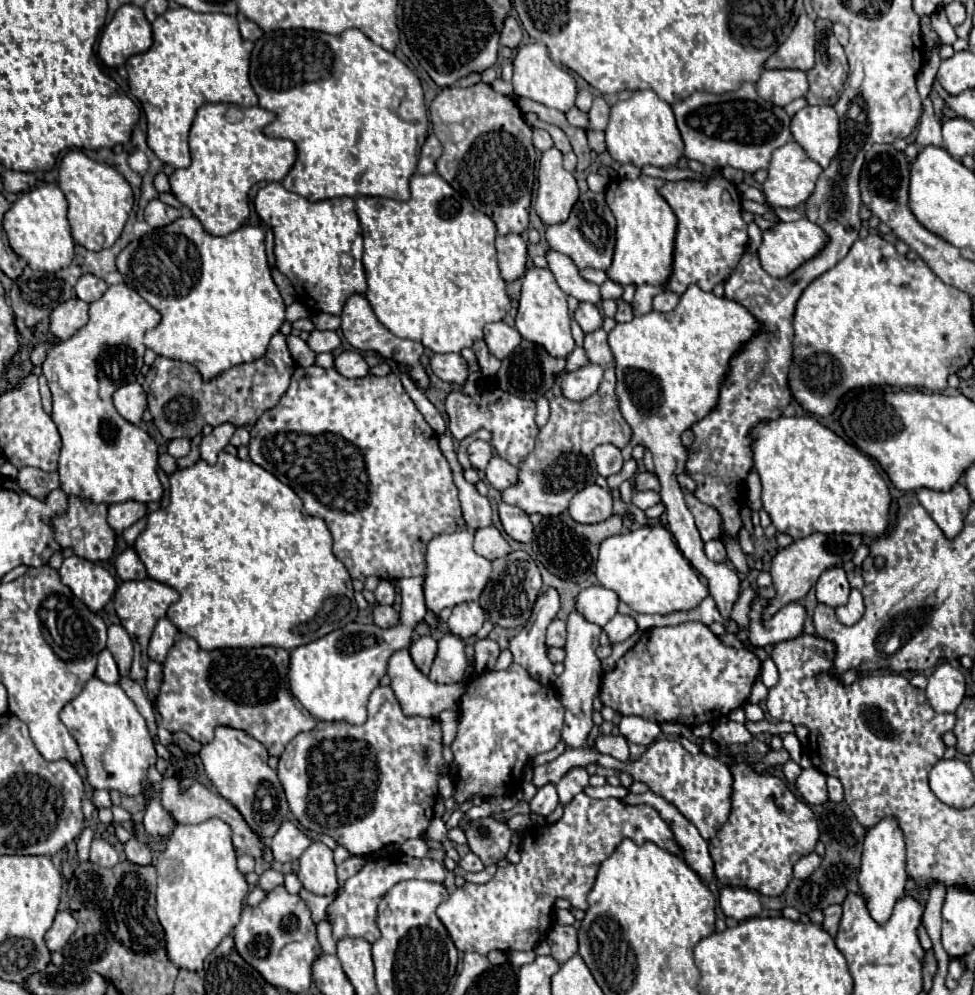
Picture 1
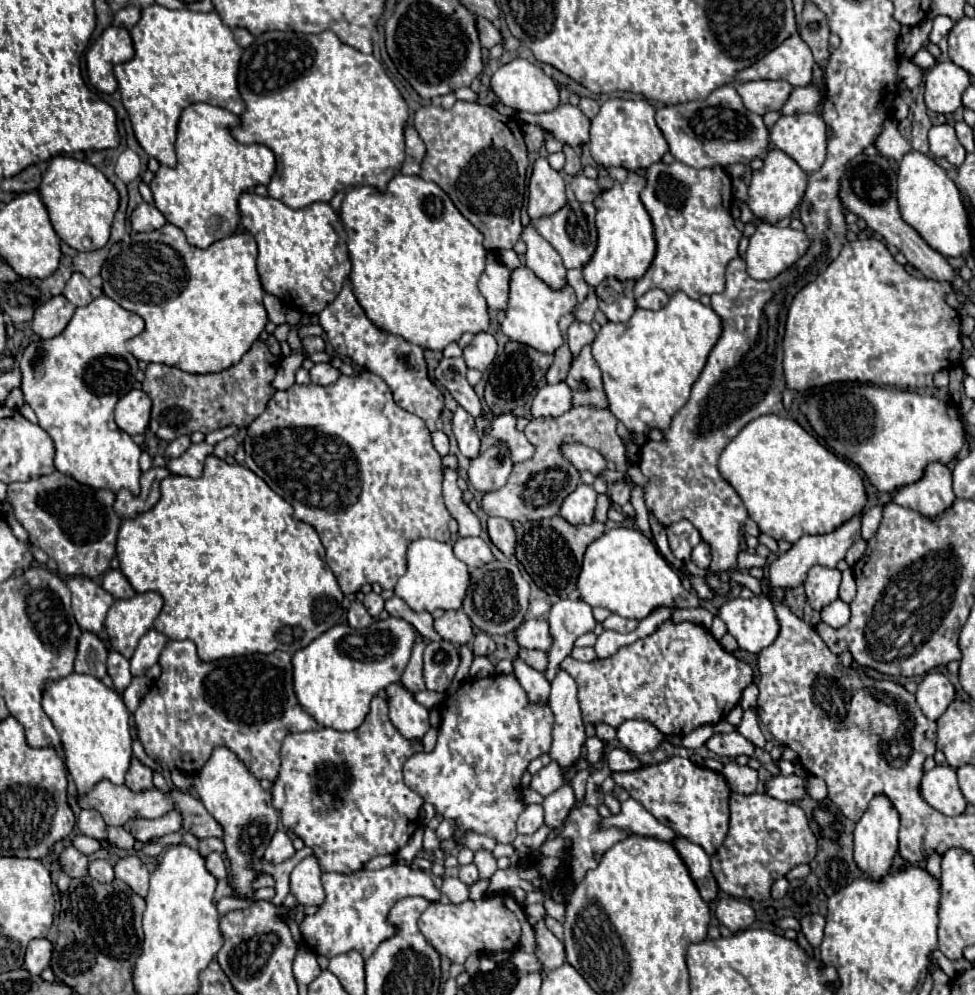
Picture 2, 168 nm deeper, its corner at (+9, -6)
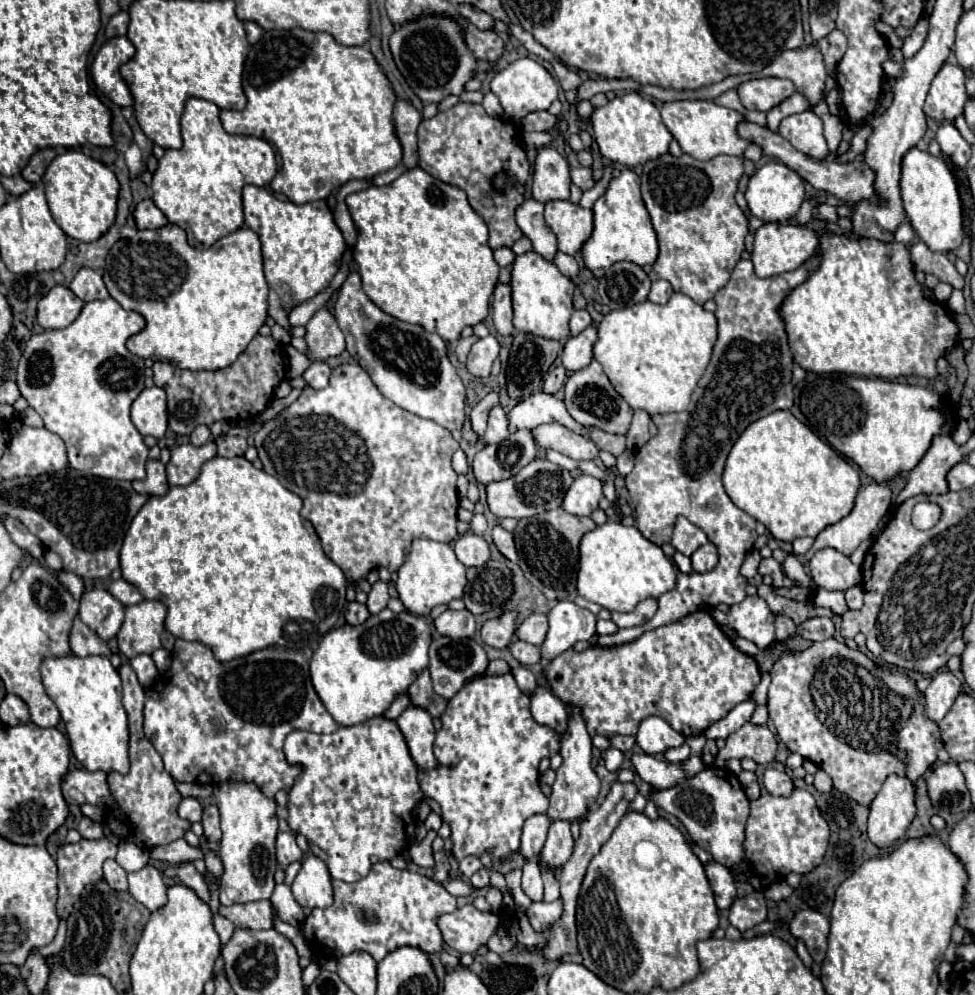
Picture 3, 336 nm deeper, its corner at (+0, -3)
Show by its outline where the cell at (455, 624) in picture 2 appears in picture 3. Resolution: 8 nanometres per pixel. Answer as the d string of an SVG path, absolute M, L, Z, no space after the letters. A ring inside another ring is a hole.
M445 610L435 618L435 630L449 638L471 638L475 634L475 618L469 610Z

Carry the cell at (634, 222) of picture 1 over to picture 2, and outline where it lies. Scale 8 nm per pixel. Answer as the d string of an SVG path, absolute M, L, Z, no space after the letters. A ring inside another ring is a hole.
M632 173L624 185L614 183L612 189L602 191L594 199L594 205L598 209L598 245L592 259L582 269L588 285L598 287L606 277L618 277L618 281L638 281L650 267L650 261L654 259L654 225L650 225L650 215L640 201L644 187L646 179L638 173Z

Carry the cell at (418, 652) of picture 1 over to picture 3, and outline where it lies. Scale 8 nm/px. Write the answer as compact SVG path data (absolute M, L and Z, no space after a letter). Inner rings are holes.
M429 670L419 674L419 678L409 686L407 696L409 696L411 706L419 706L419 708L427 710L433 718L439 718L447 706L447 700L443 700L441 696L435 694L435 690L431 686Z

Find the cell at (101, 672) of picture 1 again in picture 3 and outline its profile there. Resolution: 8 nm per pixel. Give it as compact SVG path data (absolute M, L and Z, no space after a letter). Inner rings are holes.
M75 616L75 620L73 620L73 628L69 632L69 646L71 646L71 652L79 654L79 656L87 656L87 654L109 656L111 654L109 646L95 632L91 632L81 622L79 616Z

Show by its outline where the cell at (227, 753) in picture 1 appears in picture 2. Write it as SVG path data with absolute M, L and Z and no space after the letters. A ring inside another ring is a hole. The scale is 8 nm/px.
M216 747L212 751L206 765L196 773L194 787L204 807L224 829L224 845L226 845L226 857L232 863L234 891L242 897L252 895L254 889L250 887L250 883L254 881L256 873L248 871L248 861L264 855L270 837L276 833L278 827L278 811L274 809L270 791L262 789L260 781L250 773L250 769L246 769L244 761L240 761L236 753L226 747Z

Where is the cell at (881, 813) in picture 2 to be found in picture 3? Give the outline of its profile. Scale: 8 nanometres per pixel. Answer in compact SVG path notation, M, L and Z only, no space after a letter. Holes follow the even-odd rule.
M891 774L875 800L869 814L869 838L879 846L893 846L903 838L911 820L915 818L915 788L907 776Z

